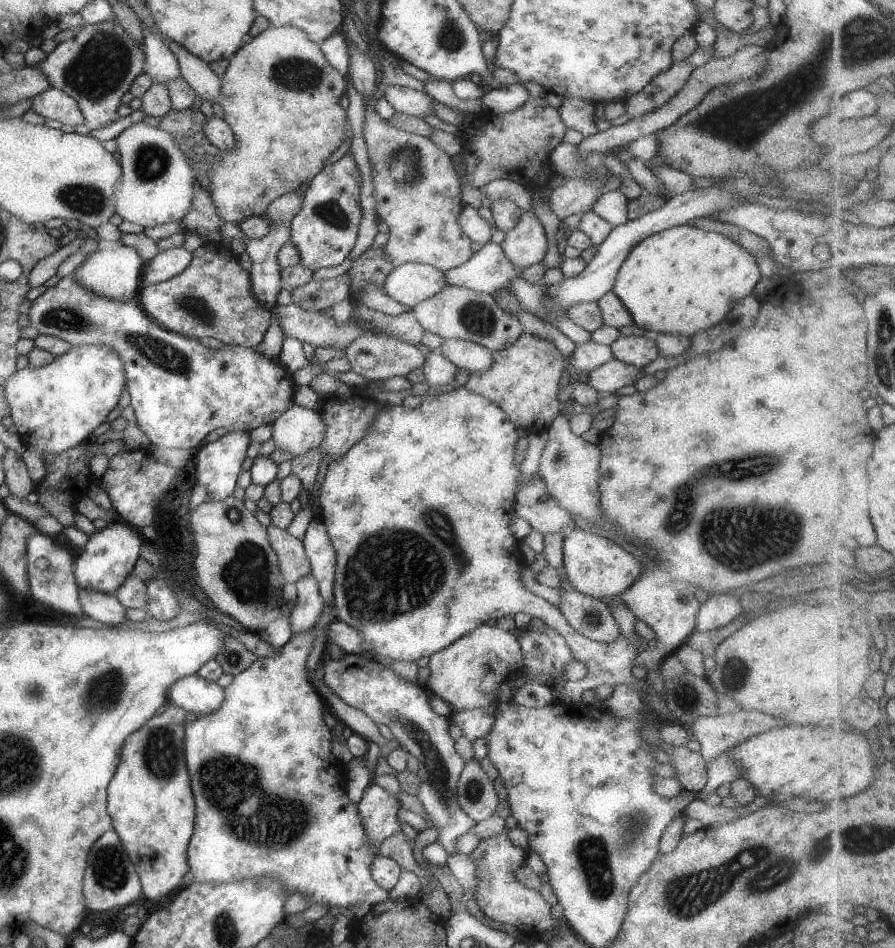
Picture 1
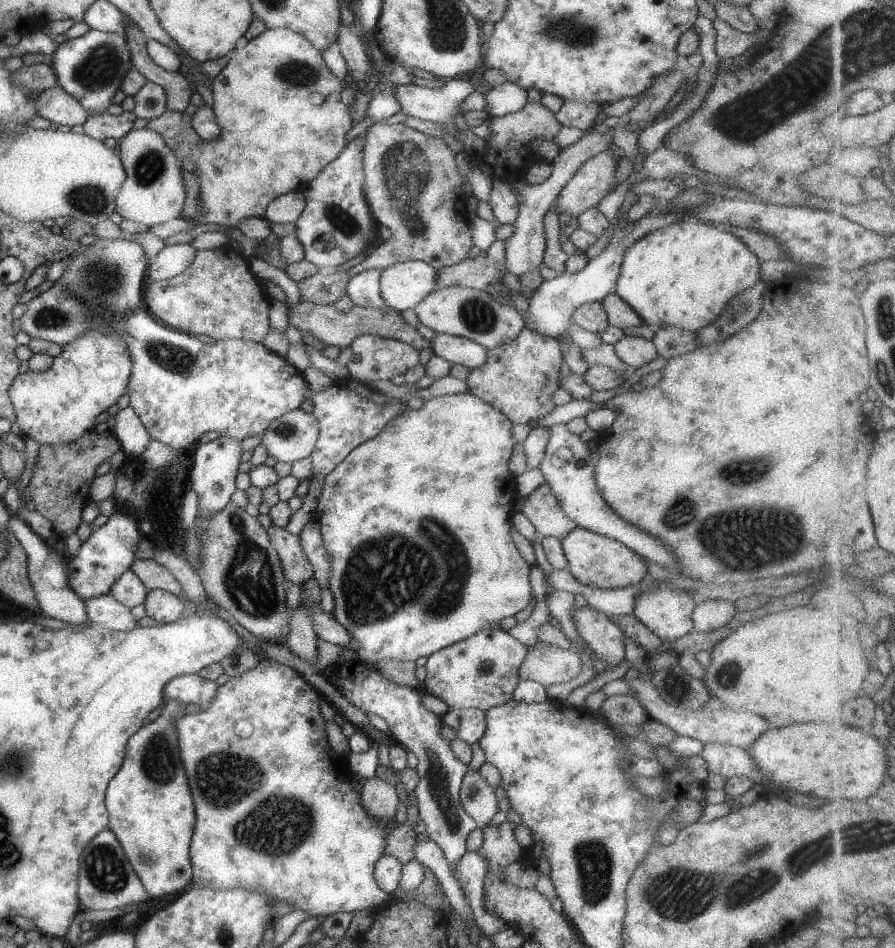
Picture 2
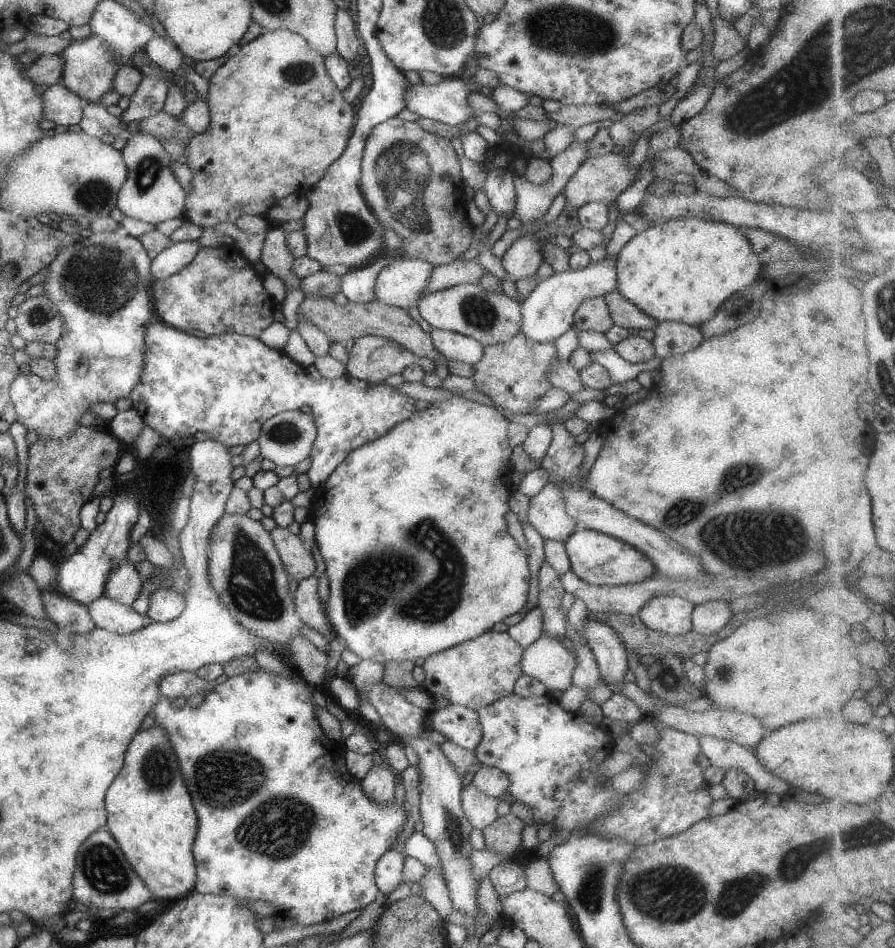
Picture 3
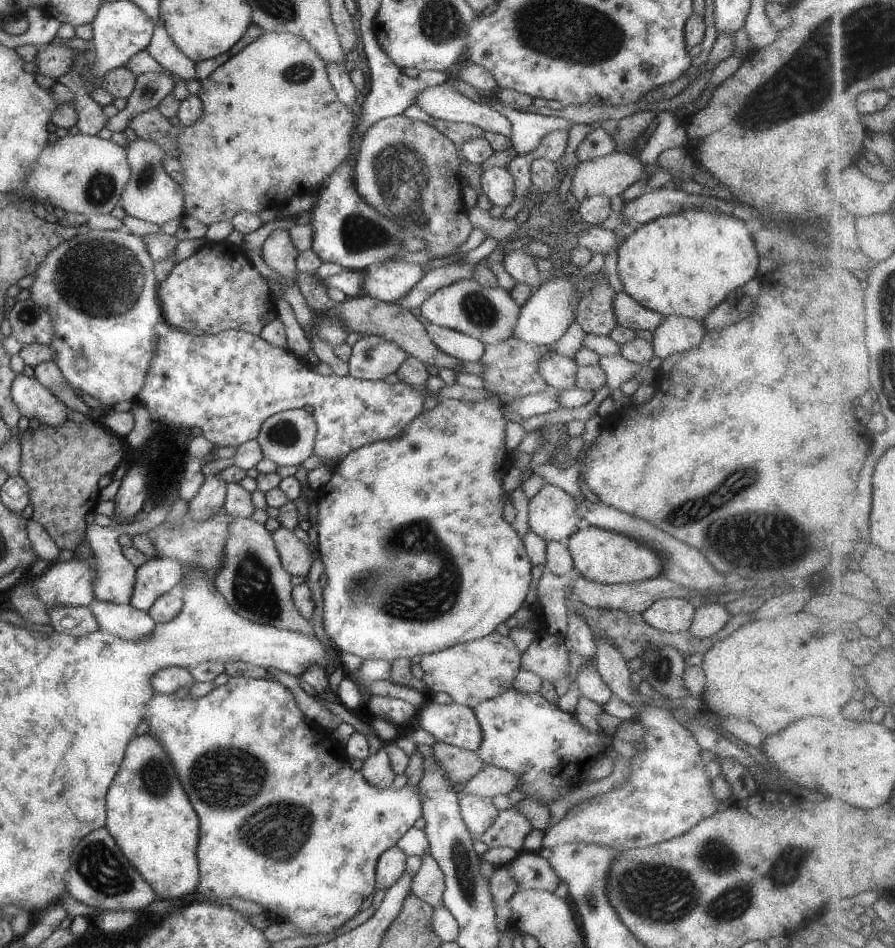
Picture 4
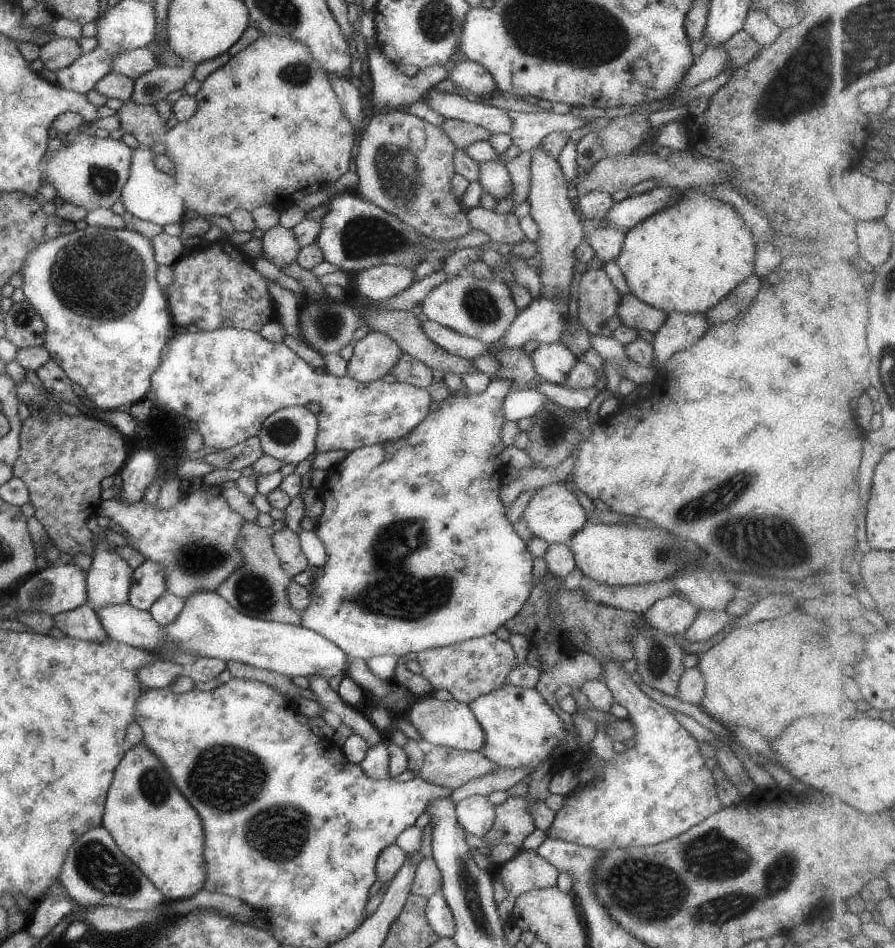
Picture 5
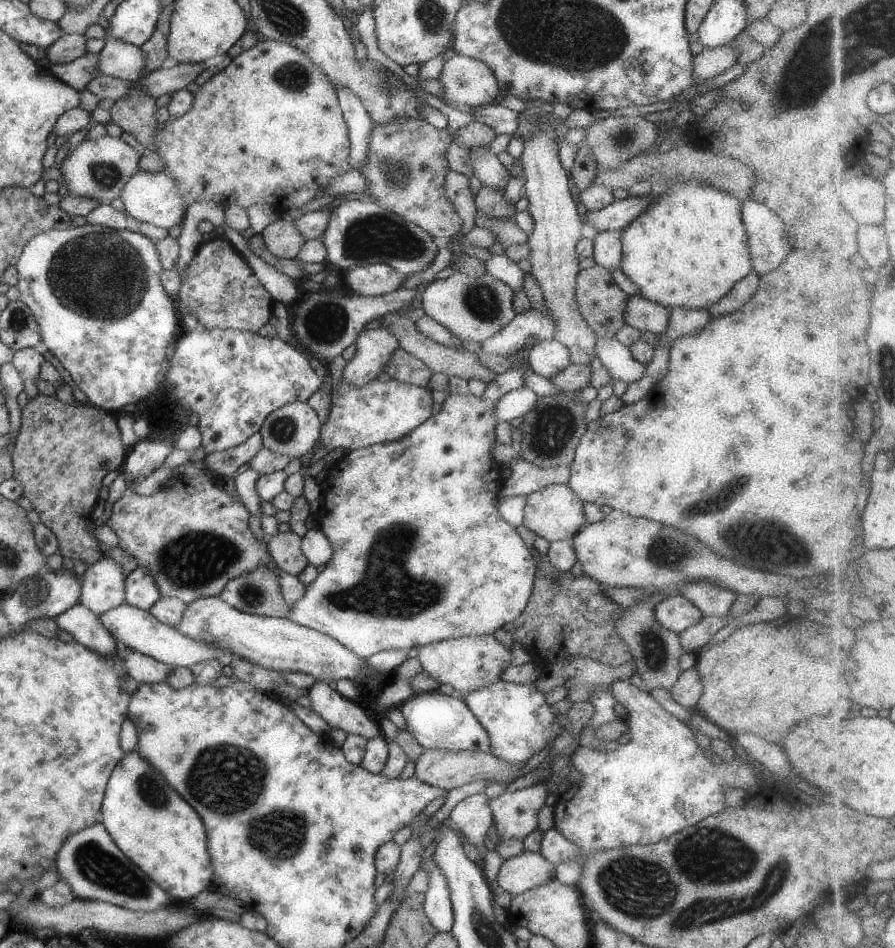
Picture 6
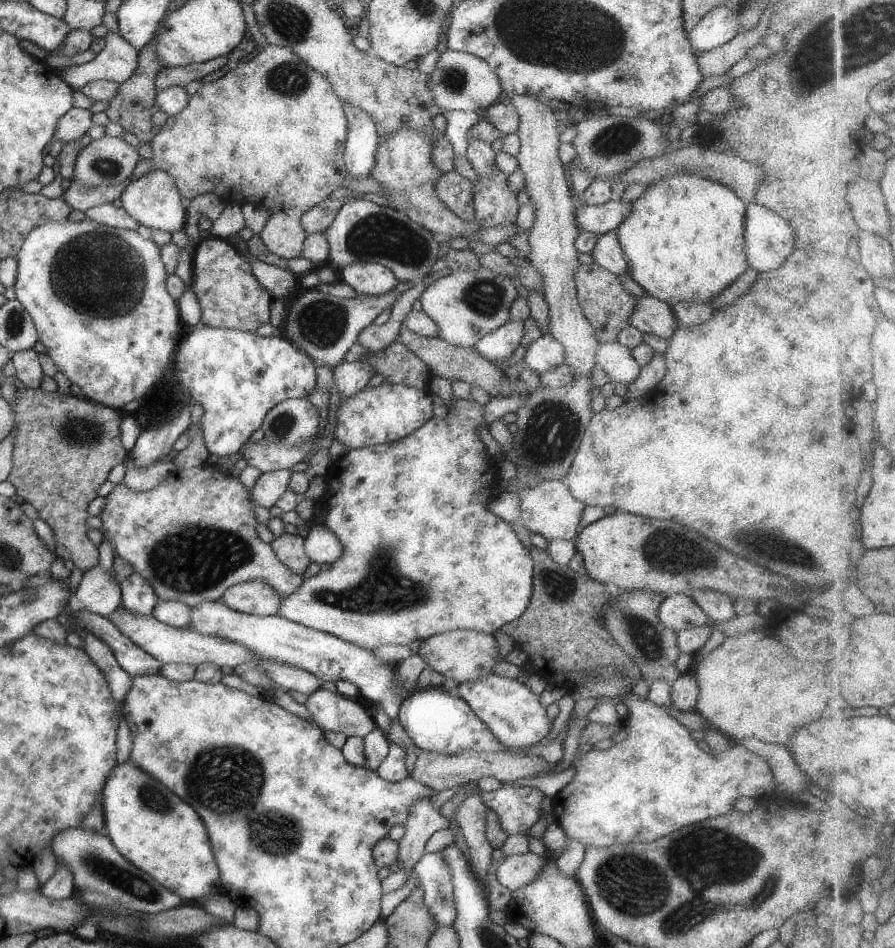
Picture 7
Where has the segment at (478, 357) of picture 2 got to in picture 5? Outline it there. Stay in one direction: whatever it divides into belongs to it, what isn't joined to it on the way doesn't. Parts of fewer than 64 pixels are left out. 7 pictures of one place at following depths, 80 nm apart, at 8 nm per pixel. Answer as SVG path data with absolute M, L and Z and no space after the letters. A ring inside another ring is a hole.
M429 319L421 322L420 325L425 336L449 354L457 355L471 361L489 349L478 338L459 334Z

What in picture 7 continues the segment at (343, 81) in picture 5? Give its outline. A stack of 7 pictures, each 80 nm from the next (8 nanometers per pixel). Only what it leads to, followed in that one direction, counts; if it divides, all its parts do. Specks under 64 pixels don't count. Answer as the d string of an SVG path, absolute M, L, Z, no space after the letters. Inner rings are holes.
M342 103L346 116L346 139L342 159L347 175L368 176L374 163L374 152L379 138L371 117L356 106Z

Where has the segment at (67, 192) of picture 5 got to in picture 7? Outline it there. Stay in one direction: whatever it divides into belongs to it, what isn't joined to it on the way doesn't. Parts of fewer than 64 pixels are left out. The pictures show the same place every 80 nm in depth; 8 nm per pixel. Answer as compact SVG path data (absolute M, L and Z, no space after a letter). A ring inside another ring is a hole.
M121 137L91 139L78 150L71 180L90 187L115 187L130 176L138 159L137 149Z

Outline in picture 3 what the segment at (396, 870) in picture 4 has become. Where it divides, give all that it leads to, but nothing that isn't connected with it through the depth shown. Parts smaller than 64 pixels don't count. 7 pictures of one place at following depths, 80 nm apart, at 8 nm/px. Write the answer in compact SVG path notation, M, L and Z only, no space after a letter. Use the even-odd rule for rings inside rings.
M397 849L387 850L374 867L374 882L380 895L387 896L401 881L405 857Z

